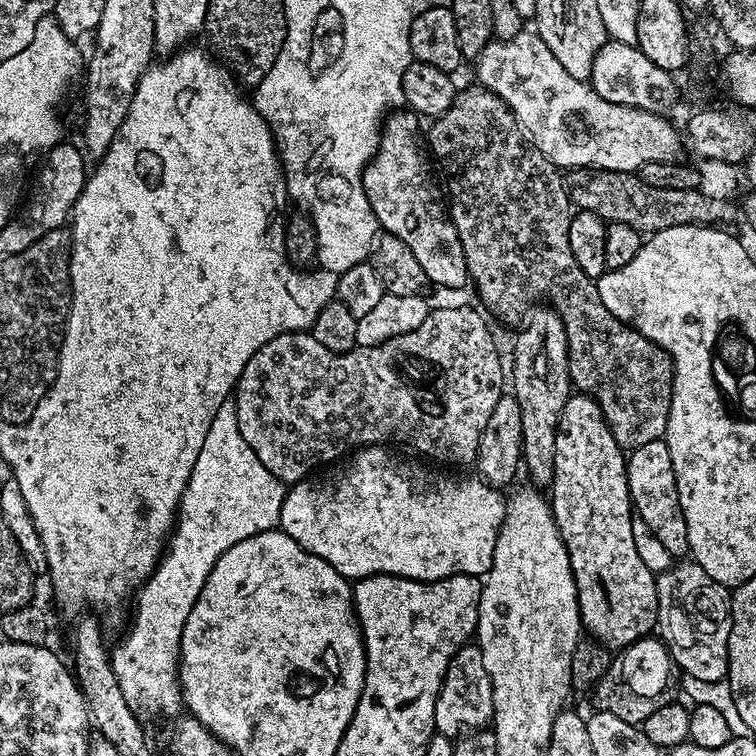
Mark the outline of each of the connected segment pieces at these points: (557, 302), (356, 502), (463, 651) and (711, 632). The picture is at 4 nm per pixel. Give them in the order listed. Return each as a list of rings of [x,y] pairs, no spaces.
[[[473,84],[466,89],[459,89],[454,102],[450,108],[443,112],[441,116],[435,117],[431,121],[431,128],[426,132],[426,144],[431,155],[438,161],[438,168],[444,171],[444,176],[448,179],[448,192],[452,195],[450,200],[450,215],[454,226],[458,230],[458,238],[462,238],[462,250],[466,254],[466,266],[468,267],[468,278],[471,287],[476,287],[476,292],[480,295],[480,300],[496,316],[501,316],[504,320],[515,321],[529,306],[535,305],[536,300],[545,292],[548,295],[547,303],[556,309],[557,314],[562,318],[564,329],[566,330],[566,342],[568,343],[568,369],[573,385],[581,393],[592,396],[597,402],[604,415],[604,421],[610,426],[614,438],[620,443],[620,447],[631,450],[638,446],[646,446],[646,442],[654,442],[663,437],[668,425],[668,415],[670,414],[670,402],[672,401],[672,358],[665,348],[659,348],[650,338],[646,338],[639,330],[633,328],[631,324],[623,324],[606,306],[602,306],[602,298],[596,289],[596,280],[580,269],[578,262],[574,262],[574,254],[570,251],[570,222],[574,211],[573,205],[568,198],[565,177],[561,169],[555,164],[551,164],[537,148],[531,144],[524,129],[513,114],[506,102],[500,96],[494,94],[488,88],[479,84]]]
[[[384,446],[357,448],[343,462],[333,463],[327,470],[321,471],[324,472],[321,476],[313,475],[311,478],[305,478],[297,484],[291,485],[284,494],[282,514],[278,525],[279,531],[294,538],[307,552],[312,552],[318,558],[330,562],[330,566],[334,566],[334,570],[338,570],[338,574],[348,577],[352,582],[362,579],[363,576],[383,575],[401,576],[407,580],[444,580],[447,576],[454,575],[483,577],[492,565],[494,546],[508,509],[505,493],[501,489],[493,488],[491,484],[485,484],[479,475],[447,476],[444,472],[435,472],[434,469],[419,464],[419,462],[424,463],[419,459],[416,461],[407,460],[404,456],[391,456],[388,451],[389,449]]]
[[[469,642],[456,649],[454,658],[448,663],[444,681],[434,706],[435,731],[449,738],[459,738],[469,732],[487,729],[492,723],[494,698],[490,674],[486,674],[486,662],[482,662],[482,650]]]
[[[676,562],[667,572],[656,576],[658,610],[656,622],[659,635],[668,646],[672,662],[683,675],[694,675],[707,682],[718,682],[728,675],[728,639],[732,625],[732,592],[725,584],[714,582],[702,566],[695,562]]]

